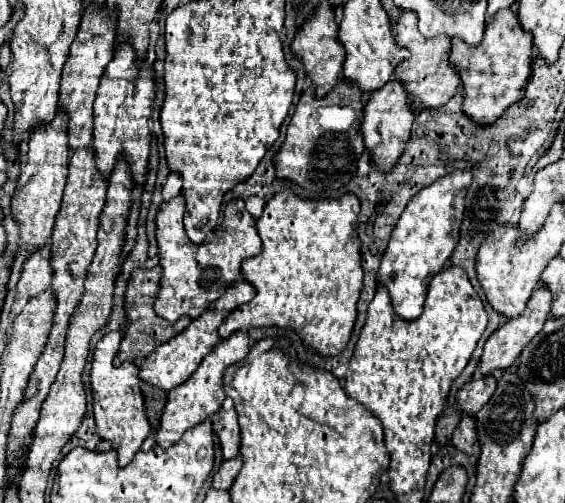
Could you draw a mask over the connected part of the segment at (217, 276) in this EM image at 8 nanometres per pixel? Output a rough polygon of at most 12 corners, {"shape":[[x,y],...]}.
{"shape":[[184,199],[156,217],[162,277],[154,311],[202,315],[262,251],[240,199],[216,243],[190,243]]}

